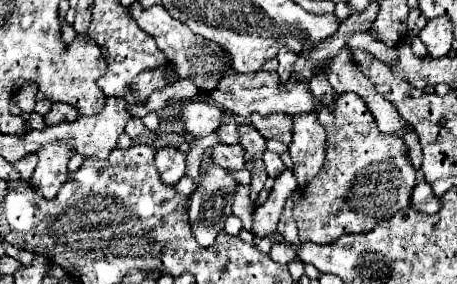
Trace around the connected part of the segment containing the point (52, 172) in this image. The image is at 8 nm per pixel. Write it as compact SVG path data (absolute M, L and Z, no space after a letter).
M54 141L38 149L38 165L32 173L30 183L38 187L42 197L54 199L58 189L68 177L68 161L72 157L72 147L68 141Z

